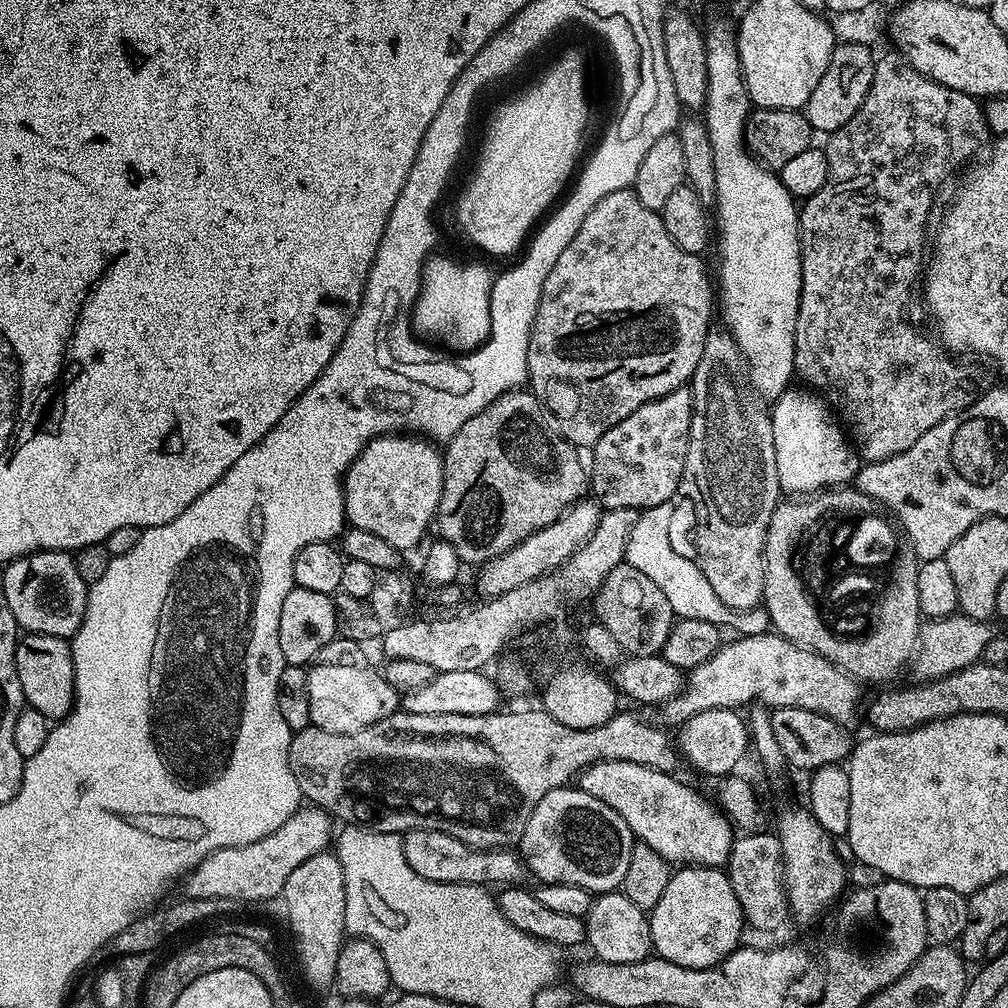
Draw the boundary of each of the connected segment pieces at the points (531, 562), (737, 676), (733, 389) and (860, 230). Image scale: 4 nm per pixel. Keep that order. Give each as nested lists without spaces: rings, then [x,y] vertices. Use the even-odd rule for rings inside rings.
[[[581,498],[575,500],[569,508],[550,526],[542,526],[534,534],[530,534],[518,546],[514,546],[498,558],[490,562],[479,565],[476,576],[476,588],[481,592],[481,597],[491,598],[506,594],[506,590],[514,590],[534,578],[544,576],[548,572],[554,572],[560,568],[581,548],[594,534],[594,530],[600,521],[602,508],[600,504],[592,498]],[[589,499],[589,500],[588,500]]]
[[[772,630],[735,639],[729,644],[728,641],[721,643],[720,649],[710,654],[706,662],[690,669],[684,687],[662,705],[665,725],[682,725],[694,718],[694,714],[702,714],[702,710],[740,710],[753,702],[759,702],[769,710],[810,710],[839,724],[851,725],[860,704],[861,685],[847,672],[831,664],[826,657],[790,642],[784,636],[777,636]]]
[[[727,330],[719,331],[709,331],[702,346],[702,358],[698,358],[698,366],[690,381],[693,414],[679,495],[692,503],[692,512],[696,515],[694,559],[700,565],[702,574],[706,574],[714,594],[718,594],[728,608],[733,612],[745,612],[757,607],[764,598],[764,549],[770,518],[782,499],[782,489],[778,482],[778,462],[769,409],[748,379],[744,354],[736,345],[735,338]]]
[[[889,50],[884,57],[881,55],[877,59],[874,82],[870,86],[870,90],[866,94],[866,102],[862,102],[858,114],[854,114],[854,118],[850,118],[850,122],[846,122],[846,126],[842,126],[837,132],[833,132],[827,137],[828,181],[826,186],[822,186],[822,190],[818,190],[818,194],[807,197],[799,209],[802,290],[800,291],[798,322],[794,334],[794,366],[796,367],[795,375],[799,379],[801,376],[805,380],[801,381],[809,389],[819,393],[834,409],[835,415],[850,429],[851,443],[861,461],[871,462],[894,458],[894,454],[902,454],[902,450],[910,450],[910,446],[914,446],[914,442],[918,442],[918,438],[922,438],[922,434],[926,434],[926,430],[934,430],[934,426],[938,426],[938,422],[942,422],[948,416],[953,416],[955,412],[962,411],[963,408],[969,408],[977,398],[978,387],[976,388],[975,378],[956,361],[959,359],[949,355],[939,339],[933,338],[931,335],[928,337],[926,333],[919,332],[904,317],[904,303],[911,298],[912,287],[915,284],[917,287],[926,268],[924,231],[928,228],[928,215],[932,212],[932,188],[946,183],[948,175],[955,168],[963,169],[969,162],[975,161],[981,155],[985,145],[989,143],[988,139],[990,140],[988,121],[984,118],[984,110],[977,97],[962,94],[950,86],[942,86],[933,80],[925,80],[923,74],[914,70],[914,66],[910,66],[910,62],[895,50]]]

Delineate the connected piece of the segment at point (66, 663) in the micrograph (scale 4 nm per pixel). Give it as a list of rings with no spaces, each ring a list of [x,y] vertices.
[[[37,632],[21,635],[16,641],[14,662],[27,707],[46,714],[49,722],[59,722],[70,715],[76,701],[76,687],[72,646],[65,637]]]

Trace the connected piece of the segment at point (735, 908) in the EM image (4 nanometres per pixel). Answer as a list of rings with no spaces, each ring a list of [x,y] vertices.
[[[677,867],[668,877],[666,890],[662,890],[662,898],[658,898],[658,902],[651,908],[648,925],[655,955],[661,960],[669,960],[687,968],[712,968],[720,964],[735,948],[741,947],[740,935],[746,931],[743,911],[723,867]]]

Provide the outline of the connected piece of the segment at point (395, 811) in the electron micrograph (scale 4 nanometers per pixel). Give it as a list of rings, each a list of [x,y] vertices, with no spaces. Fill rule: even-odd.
[[[397,710],[393,716],[382,718],[374,722],[374,726],[366,726],[366,730],[358,730],[358,734],[330,734],[326,730],[318,730],[311,726],[297,731],[290,742],[288,757],[290,758],[290,770],[294,770],[294,778],[300,787],[301,797],[309,805],[315,806],[327,812],[329,816],[337,821],[345,820],[348,824],[365,824],[365,829],[374,832],[394,832],[403,834],[421,828],[422,830],[434,830],[435,832],[445,832],[458,842],[466,842],[466,846],[471,848],[508,848],[509,846],[519,845],[521,838],[524,837],[526,822],[530,814],[534,814],[534,806],[550,794],[550,790],[571,785],[579,777],[583,768],[589,768],[592,764],[597,764],[603,760],[621,760],[622,762],[638,762],[647,768],[653,768],[659,772],[675,773],[676,760],[678,761],[678,748],[672,740],[663,732],[665,729],[659,723],[651,724],[648,720],[643,720],[636,712],[617,711],[615,716],[610,718],[602,726],[594,726],[590,730],[574,730],[570,726],[562,726],[550,713],[537,710],[537,712],[504,712],[497,710],[492,713],[475,716],[474,714],[414,714],[403,710]]]

